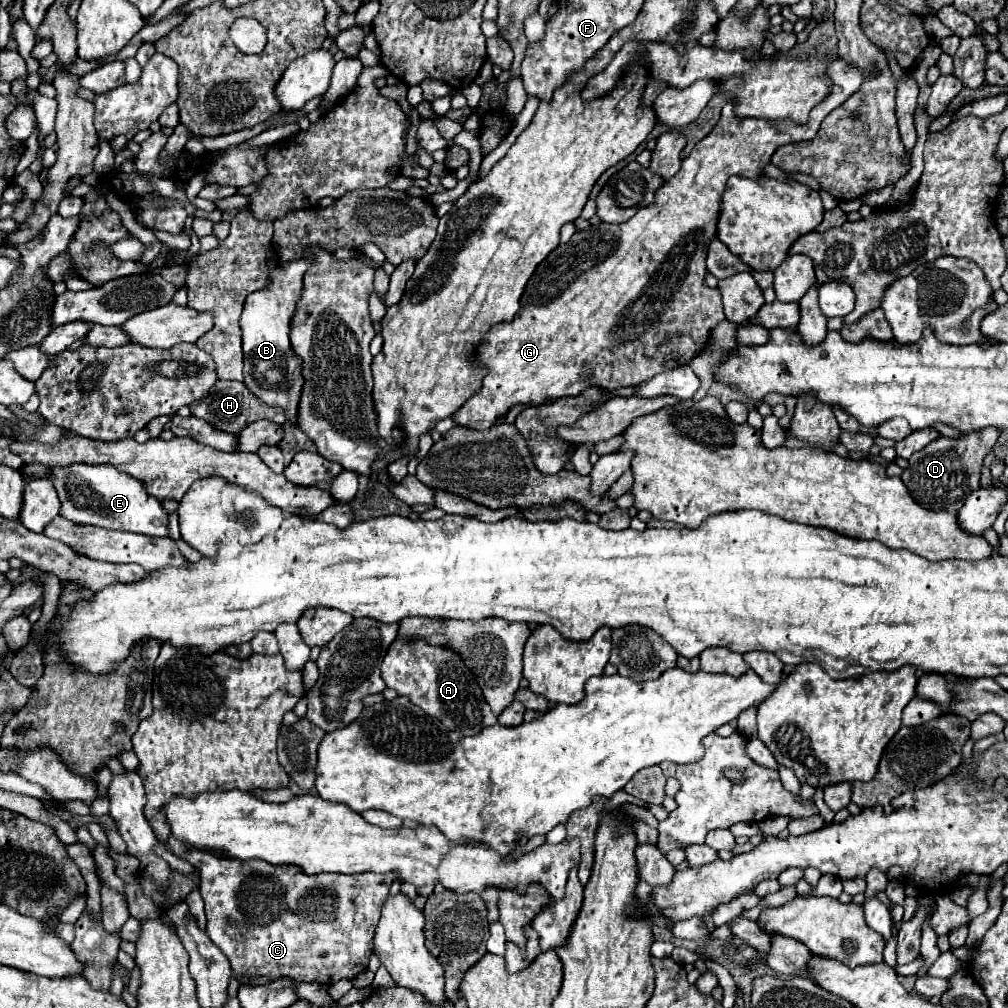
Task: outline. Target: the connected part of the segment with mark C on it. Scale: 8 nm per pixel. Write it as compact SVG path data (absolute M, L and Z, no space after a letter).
M209 855L207 859L209 859L209 871L203 877L213 879L213 887L225 887L225 885L231 887L227 893L229 895L227 905L223 899L219 899L219 903L207 901L205 907L205 913L209 917L207 935L227 955L231 969L241 985L251 977L267 977L267 979L291 977L299 981L331 985L331 981L337 983L343 977L353 979L367 969L369 957L373 953L373 933L381 917L381 905L389 895L389 887L395 879L395 873L387 875L321 873L313 877L305 875L301 869L291 865L273 867L267 861L237 861L213 855Z

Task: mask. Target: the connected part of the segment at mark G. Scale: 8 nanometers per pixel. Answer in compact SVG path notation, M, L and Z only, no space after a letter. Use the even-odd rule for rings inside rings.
M837 57L835 61L831 61L831 65L827 65L827 77L831 77L831 83L833 83L833 89L831 93L811 109L809 113L809 121L805 125L799 125L795 121L769 121L769 119L739 119L739 125L737 125L737 119L731 115L727 117L727 105L723 107L723 113L721 113L721 119L719 123L715 125L715 129L695 145L695 149L691 151L691 155L687 159L683 159L681 163L681 169L669 179L663 183L663 187L657 191L657 199L653 205L637 211L629 221L621 223L621 225L611 225L611 223L599 223L587 231L577 231L569 243L561 243L553 253L549 253L549 257L537 267L537 271L533 273L533 277L529 279L523 295L521 295L521 309L517 311L515 319L511 323L499 323L495 325L487 335L485 335L485 341L477 347L475 351L475 363L477 367L485 367L487 369L487 375L483 377L483 387L479 393L475 393L459 411L455 411L451 417L457 425L461 427L471 427L471 429L489 429L497 423L499 417L507 415L507 411L513 407L513 405L527 405L527 403L533 403L533 405L545 405L545 403L551 403L555 401L555 397L569 397L569 395L579 395L583 393L589 385L597 383L605 389L621 389L621 387L629 387L629 385L637 385L641 381L647 381L649 377L655 377L657 373L663 373L663 371L669 371L671 367L677 367L677 363L681 365L687 365L693 357L697 357L707 345L709 341L709 333L711 329L721 323L725 319L723 315L723 303L721 303L721 293L719 289L709 289L705 287L705 275L707 275L707 267L705 267L705 257L707 257L707 247L709 247L709 241L715 237L717 233L717 217L719 217L719 201L721 201L721 195L727 187L727 179L731 175L743 175L743 177L749 177L749 179L755 179L759 175L763 175L763 169L765 165L771 161L771 155L777 151L777 147L785 145L785 143L801 143L801 141L809 141L817 135L819 131L819 125L821 121L833 111L837 109L839 105L843 105L845 99L849 99L849 95L853 95L861 83L863 83L863 71L855 65L849 65L845 63L841 57ZM661 349L667 349L665 351L665 361L649 361L649 365L629 365L629 363L623 363L625 359L633 361L633 359L655 359L655 355L661 351Z

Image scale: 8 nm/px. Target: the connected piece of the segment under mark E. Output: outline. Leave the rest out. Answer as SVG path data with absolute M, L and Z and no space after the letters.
M23 465L21 473L35 479L53 475L53 487L61 499L61 515L73 523L131 531L149 537L169 537L169 513L163 509L161 501L147 493L143 481L117 471L113 465L65 465L61 469L45 469L45 465Z

